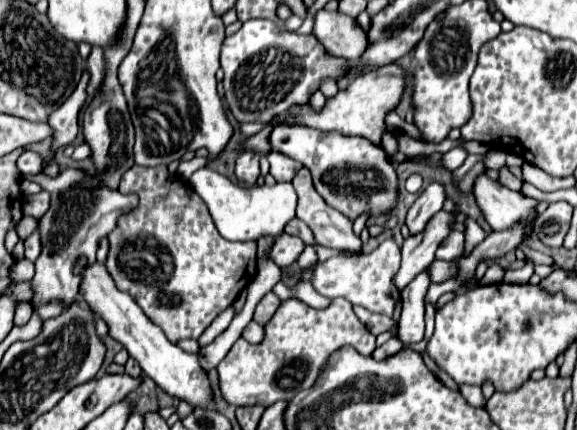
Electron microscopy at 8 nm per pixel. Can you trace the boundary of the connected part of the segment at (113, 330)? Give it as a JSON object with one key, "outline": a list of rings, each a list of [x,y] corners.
{"outline":[[[80,262],[76,266],[76,272],[82,274],[84,282],[82,282],[82,290],[80,290],[80,298],[84,298],[84,302],[88,302],[88,306],[96,306],[96,310],[100,310],[100,318],[104,322],[108,322],[110,328],[110,336],[116,338],[126,350],[128,354],[140,364],[142,372],[152,378],[164,392],[168,392],[170,396],[178,398],[178,400],[186,400],[192,408],[212,408],[212,386],[210,386],[210,378],[206,374],[206,370],[200,366],[198,362],[198,354],[188,354],[184,352],[180,346],[172,344],[164,332],[152,324],[146,314],[140,310],[140,306],[136,306],[136,302],[132,300],[130,294],[124,294],[116,288],[116,284],[112,282],[112,276],[108,274],[104,264],[94,264],[82,270]]]}

